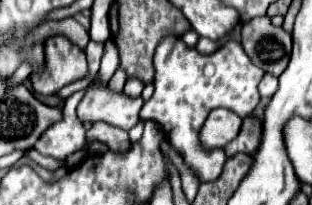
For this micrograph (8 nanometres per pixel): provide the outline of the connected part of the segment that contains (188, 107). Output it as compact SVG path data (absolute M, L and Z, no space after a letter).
M166 36L156 46L154 54L154 94L144 102L140 120L156 120L170 140L170 144L184 156L202 182L212 182L222 174L226 154L224 150L200 150L200 126L214 108L228 108L238 116L250 116L260 102L258 82L264 70L254 66L240 42L226 42L218 52L204 56L196 48L188 48L182 38Z

